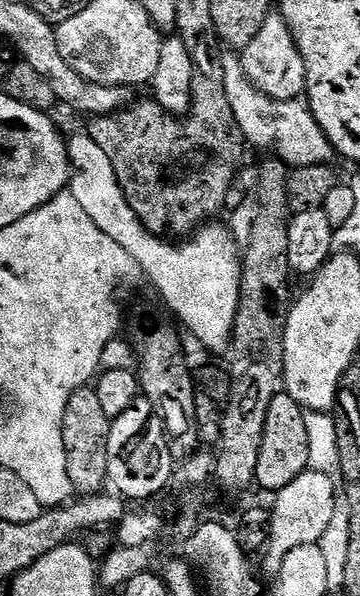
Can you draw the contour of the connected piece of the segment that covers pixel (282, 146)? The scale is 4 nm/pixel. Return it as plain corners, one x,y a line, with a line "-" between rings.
221,52
220,58
222,59
222,75
226,75
226,99
230,99
230,111
234,111
234,119
242,131
245,142
251,148
253,145
256,149
269,149
272,152
269,154
275,160
283,161
285,165
292,169
301,169
311,165
327,165
333,160
331,157
334,157
334,150
330,139
320,130
320,125
314,119
312,110
308,108
303,100
275,101
270,99
270,95
258,91
254,87
254,83
250,83
239,56
235,52

